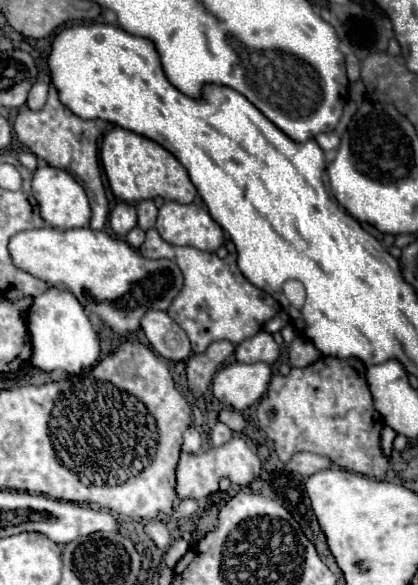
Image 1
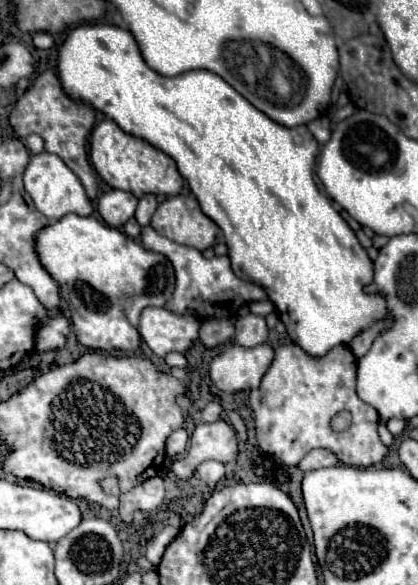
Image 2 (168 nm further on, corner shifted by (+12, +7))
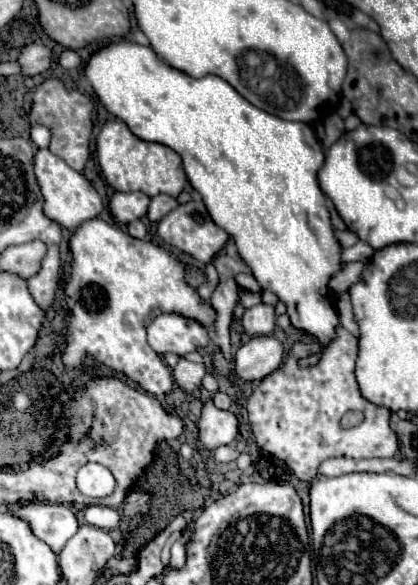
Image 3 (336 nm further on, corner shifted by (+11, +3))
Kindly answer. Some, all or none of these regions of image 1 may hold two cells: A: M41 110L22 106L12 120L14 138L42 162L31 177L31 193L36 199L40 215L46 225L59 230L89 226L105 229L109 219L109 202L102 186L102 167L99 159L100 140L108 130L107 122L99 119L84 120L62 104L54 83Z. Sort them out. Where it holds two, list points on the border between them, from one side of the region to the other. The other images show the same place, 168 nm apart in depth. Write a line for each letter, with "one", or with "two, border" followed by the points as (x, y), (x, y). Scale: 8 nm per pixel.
A: two, border (42, 163), (66, 169), (83, 187), (90, 207), (89, 225)

